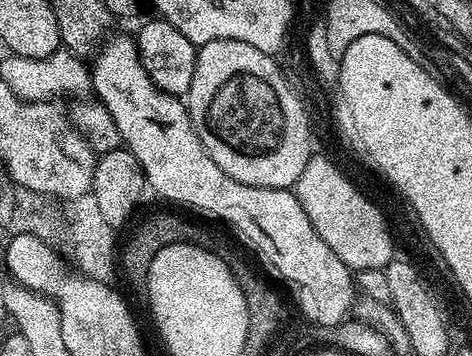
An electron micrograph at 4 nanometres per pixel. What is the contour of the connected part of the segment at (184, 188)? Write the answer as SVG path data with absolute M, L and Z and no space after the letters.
M116 35L105 38L90 63L92 72L92 89L95 98L106 105L110 117L114 117L114 125L118 125L120 142L142 165L147 186L152 187L164 199L172 203L181 203L184 207L193 207L196 211L205 211L224 223L229 223L248 243L285 279L288 283L297 283L308 290L312 303L316 306L315 322L321 327L335 329L349 318L352 304L358 298L358 288L354 282L354 272L346 266L318 237L318 229L310 225L310 217L302 209L295 190L283 187L251 187L242 181L234 181L206 153L194 125L190 121L190 113L183 98L158 89L158 85L146 73L146 65L142 65L142 57L136 48L135 38L129 35Z

